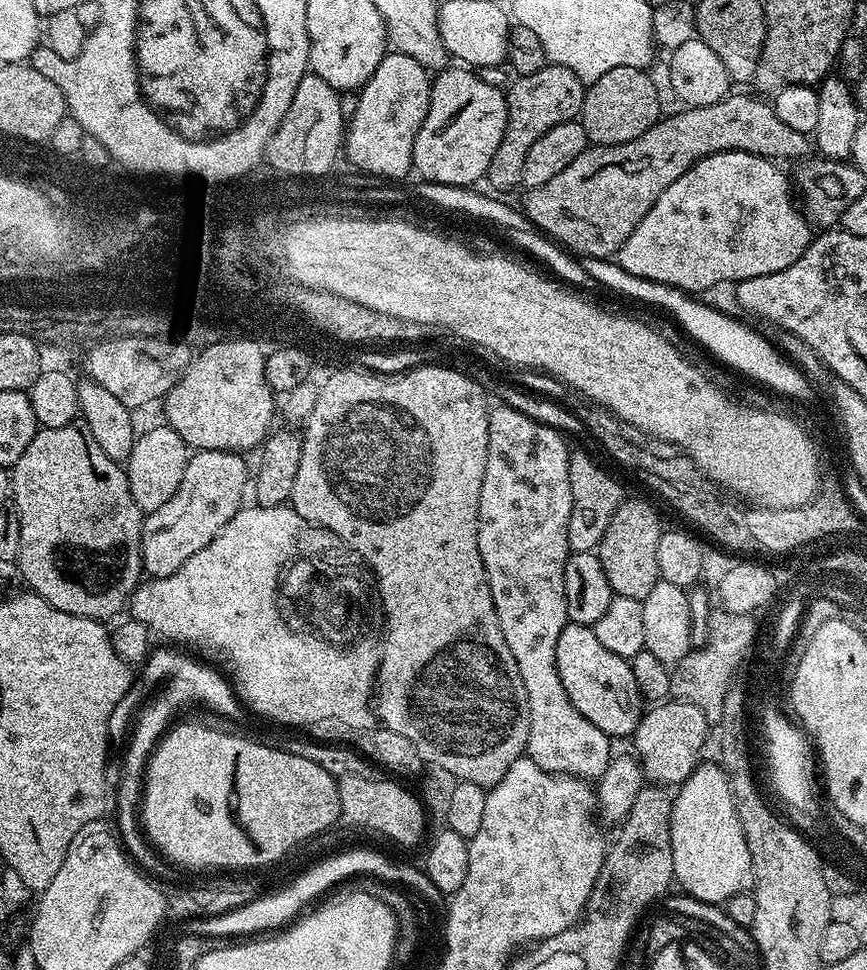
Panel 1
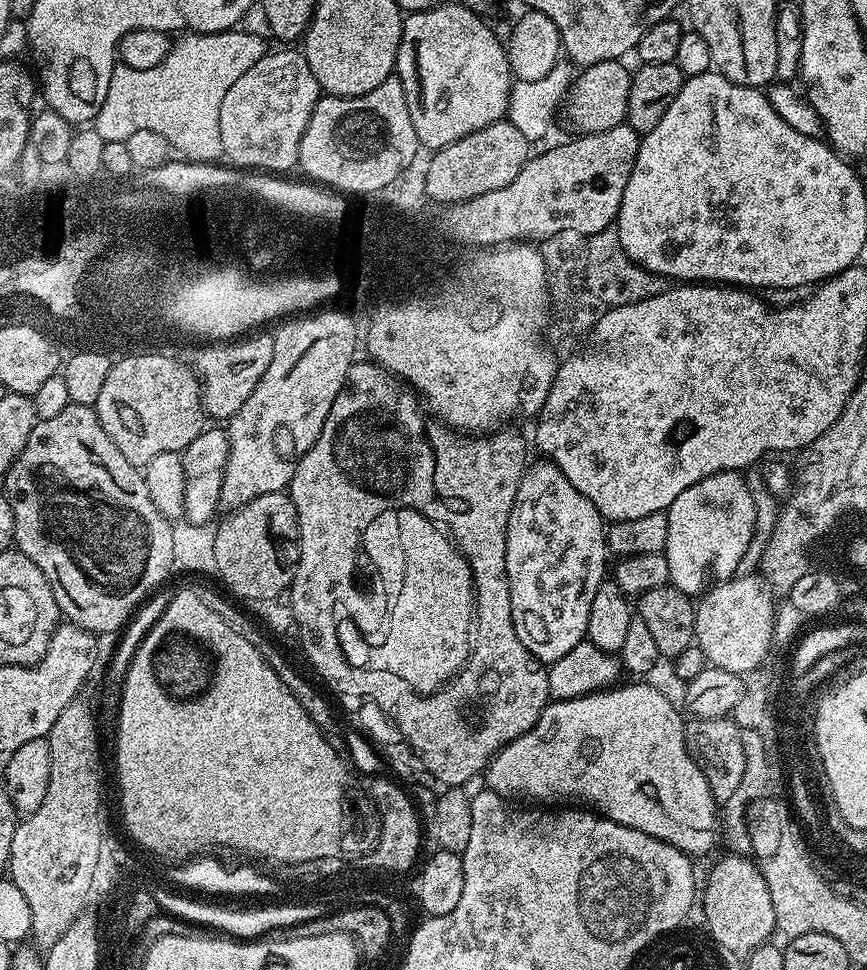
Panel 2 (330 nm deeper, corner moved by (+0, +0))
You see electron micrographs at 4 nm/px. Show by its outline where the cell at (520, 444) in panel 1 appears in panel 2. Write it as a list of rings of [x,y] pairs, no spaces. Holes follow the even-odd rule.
[[[544,458],[539,462],[541,464],[533,463],[525,471],[510,510],[510,522],[506,530],[506,574],[510,582],[510,606],[516,635],[536,660],[551,666],[558,662],[558,658],[570,654],[574,646],[585,643],[590,605],[594,603],[594,594],[598,594],[598,586],[606,579],[604,567],[608,560],[610,564],[610,553],[606,521],[594,502],[578,494],[578,490],[570,486],[570,478],[566,478],[566,474],[562,474],[562,470],[558,470],[551,460]]]

